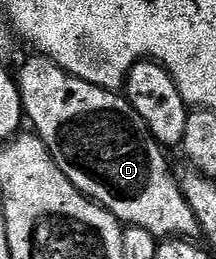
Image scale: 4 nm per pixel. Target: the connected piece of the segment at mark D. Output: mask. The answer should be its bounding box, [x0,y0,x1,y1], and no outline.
[17,54,200,238]

